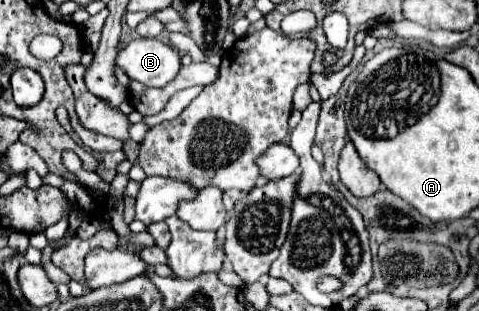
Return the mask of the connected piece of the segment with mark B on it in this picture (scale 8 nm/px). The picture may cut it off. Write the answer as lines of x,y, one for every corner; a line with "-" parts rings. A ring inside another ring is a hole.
133,39
129,41
115,59
129,79
139,81
147,87
163,87
181,69
179,53
159,39

